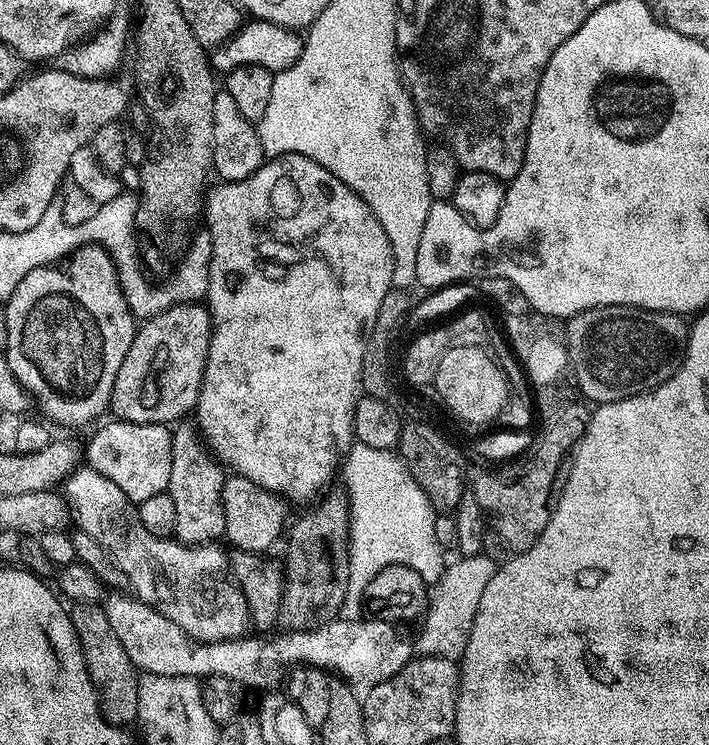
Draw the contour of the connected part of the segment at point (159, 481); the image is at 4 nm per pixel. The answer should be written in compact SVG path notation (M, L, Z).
M113 419L112 424L101 423L92 436L88 448L86 444L86 464L98 474L110 478L126 498L139 502L146 498L154 498L154 494L167 492L170 482L170 466L172 465L172 432L166 424L135 424L125 420Z

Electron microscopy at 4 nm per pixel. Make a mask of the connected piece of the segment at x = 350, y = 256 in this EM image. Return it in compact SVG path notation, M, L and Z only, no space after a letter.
M285 152L282 156L265 159L263 166L254 174L217 185L206 196L206 231L212 236L206 307L212 316L212 337L202 386L194 409L197 420L195 423L203 443L210 449L213 457L235 475L250 479L281 498L297 496L300 500L308 500L311 496L319 497L325 491L323 488L331 482L332 475L335 472L337 475L344 457L354 443L354 410L362 395L360 379L366 341L376 326L382 298L386 298L386 294L393 288L390 238L386 238L386 230L382 230L382 222L374 218L370 206L366 206L366 202L362 202L362 198L354 194L350 186L343 184L318 162L297 152Z

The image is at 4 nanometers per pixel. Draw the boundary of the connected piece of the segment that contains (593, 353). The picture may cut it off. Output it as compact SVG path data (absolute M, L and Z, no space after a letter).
M611 304L601 308L587 308L567 321L568 358L571 371L576 372L576 384L585 401L593 405L609 404L651 392L666 382L680 369L688 354L690 324L683 315L674 312L655 312L645 308L628 308L624 304Z

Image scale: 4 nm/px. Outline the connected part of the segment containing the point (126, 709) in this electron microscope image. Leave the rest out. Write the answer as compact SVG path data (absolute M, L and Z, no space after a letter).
M72 604L70 608L74 634L78 634L80 649L86 662L88 677L96 688L100 715L109 724L129 726L137 723L138 714L138 670L130 662L130 654L118 642L118 634L110 627L110 618L106 618L103 607L95 604Z

